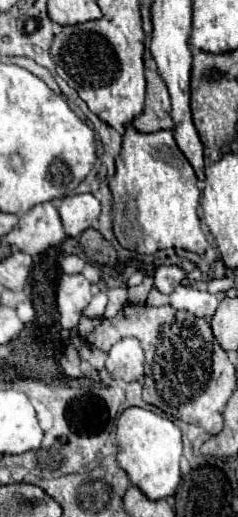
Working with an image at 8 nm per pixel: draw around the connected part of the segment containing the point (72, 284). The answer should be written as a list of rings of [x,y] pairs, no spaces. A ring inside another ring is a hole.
[[[62,275],[58,279],[58,291],[56,291],[56,305],[60,313],[60,325],[66,329],[72,329],[78,325],[82,309],[90,303],[90,281],[82,275]]]

